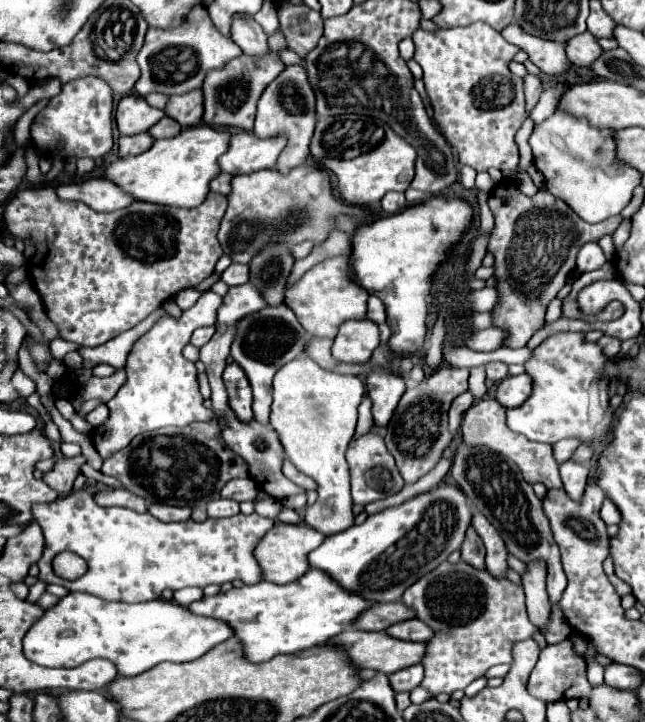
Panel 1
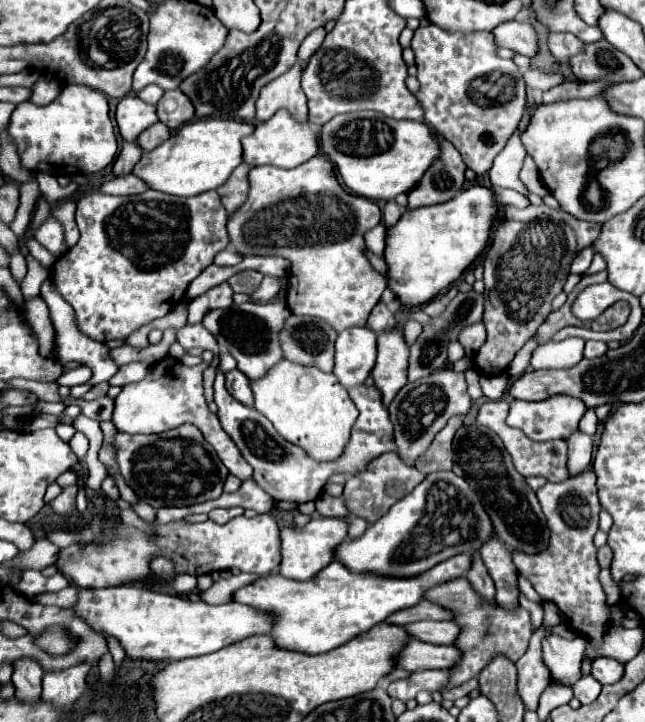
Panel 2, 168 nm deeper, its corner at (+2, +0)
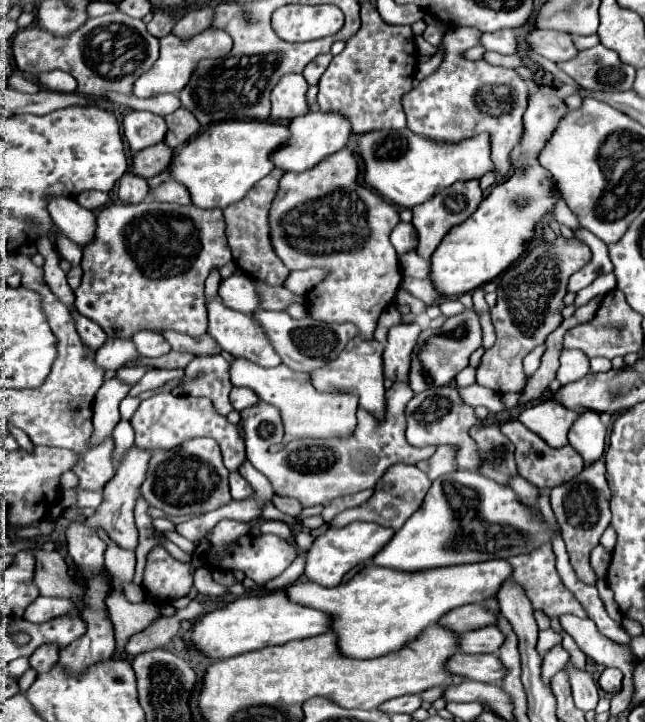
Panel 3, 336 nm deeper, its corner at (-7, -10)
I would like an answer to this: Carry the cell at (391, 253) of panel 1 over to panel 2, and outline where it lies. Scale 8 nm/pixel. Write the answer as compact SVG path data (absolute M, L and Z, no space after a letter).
M470 187L460 191L444 205L406 211L406 215L388 229L384 259L388 263L388 287L398 295L404 307L418 307L450 287L490 245L490 229L498 221L498 201L488 187Z

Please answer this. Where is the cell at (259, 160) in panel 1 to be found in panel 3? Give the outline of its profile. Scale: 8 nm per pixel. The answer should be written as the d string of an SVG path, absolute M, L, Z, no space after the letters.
M311 111L307 115L301 115L297 119L289 121L289 139L283 143L277 151L271 155L271 163L281 169L281 171L307 171L321 163L325 157L341 151L347 145L349 139L349 121L341 115L331 115L331 113L321 113L321 111Z

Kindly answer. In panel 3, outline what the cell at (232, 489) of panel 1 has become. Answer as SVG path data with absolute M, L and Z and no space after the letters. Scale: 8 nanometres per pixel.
M231 473L229 475L229 485L231 485L231 495L233 499L247 499L253 495L249 483L239 475L239 473Z

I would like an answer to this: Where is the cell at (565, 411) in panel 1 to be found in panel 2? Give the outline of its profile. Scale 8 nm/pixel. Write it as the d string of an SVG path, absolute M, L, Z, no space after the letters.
M550 397L548 401L520 401L510 403L508 425L522 429L532 441L568 439L576 431L586 405L574 397Z

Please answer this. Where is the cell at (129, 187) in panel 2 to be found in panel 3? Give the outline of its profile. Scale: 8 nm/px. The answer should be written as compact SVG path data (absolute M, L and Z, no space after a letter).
M163 181L155 189L151 189L149 195L153 201L171 201L171 203L181 203L181 205L191 203L187 189L175 181Z

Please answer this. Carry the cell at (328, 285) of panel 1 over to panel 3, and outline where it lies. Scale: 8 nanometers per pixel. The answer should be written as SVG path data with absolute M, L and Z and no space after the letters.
M341 149L309 171L285 173L271 203L269 235L273 251L277 251L277 257L285 263L285 267L289 267L289 271L311 267L327 271L327 277L307 293L307 311L311 317L323 323L353 323L357 327L357 337L373 339L379 315L393 301L393 295L403 281L397 269L397 251L389 241L391 229L399 223L399 211L393 203L385 203L383 197L361 183L355 183L357 171L357 155L349 149Z

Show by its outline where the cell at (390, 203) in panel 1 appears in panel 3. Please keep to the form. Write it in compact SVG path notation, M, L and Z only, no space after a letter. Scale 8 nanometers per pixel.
M401 221L393 231L391 231L391 243L397 249L397 253L405 253L409 249L417 247L417 231L411 223Z

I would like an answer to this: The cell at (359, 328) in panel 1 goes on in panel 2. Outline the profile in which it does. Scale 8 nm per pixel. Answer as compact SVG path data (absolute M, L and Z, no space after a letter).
M352 327L338 335L334 375L350 389L362 385L376 361L376 333L366 327Z

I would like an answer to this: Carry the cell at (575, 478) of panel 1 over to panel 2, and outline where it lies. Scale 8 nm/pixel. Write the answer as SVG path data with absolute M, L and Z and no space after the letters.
M576 429L568 439L568 471L570 475L576 475L584 471L592 461L592 437Z

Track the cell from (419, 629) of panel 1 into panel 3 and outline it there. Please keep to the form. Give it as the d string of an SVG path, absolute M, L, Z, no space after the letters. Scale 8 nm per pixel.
M481 627L477 631L467 631L457 635L457 647L463 653L497 653L503 643L503 633L495 627Z

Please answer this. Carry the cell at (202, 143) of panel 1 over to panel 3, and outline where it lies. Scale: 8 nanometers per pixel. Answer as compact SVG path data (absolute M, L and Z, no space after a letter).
M265 121L213 123L199 135L195 135L191 141L187 141L165 171L175 183L185 185L193 205L203 209L213 207L225 209L229 203L241 201L245 193L273 169L269 155L279 145L283 145L287 137L289 137L287 127L279 123Z

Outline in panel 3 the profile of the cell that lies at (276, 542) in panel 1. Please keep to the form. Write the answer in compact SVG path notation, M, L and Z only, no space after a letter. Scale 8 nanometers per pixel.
M349 523L345 527L331 527L323 535L319 535L311 549L305 553L305 577L313 583L325 585L325 587L335 587L341 583L343 575L353 569L357 563L367 563L373 559L377 551L383 549L385 543L393 537L393 529L385 529L381 525L373 523Z

